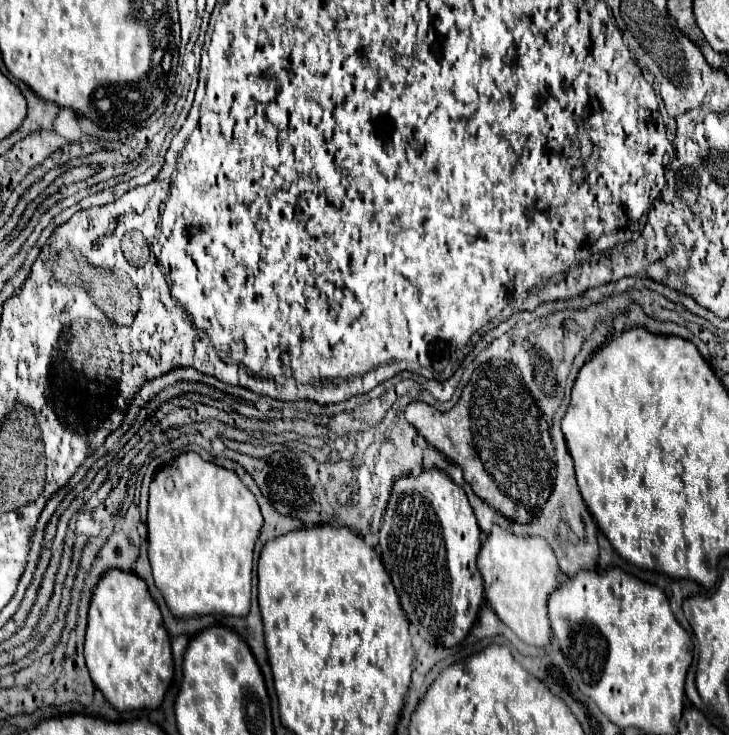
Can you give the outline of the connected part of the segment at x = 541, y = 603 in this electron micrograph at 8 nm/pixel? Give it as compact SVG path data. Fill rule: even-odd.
M493 524L491 534L481 546L477 564L479 564L483 582L485 582L485 600L497 612L499 620L505 622L525 644L539 646L539 648L547 646L551 642L551 626L547 618L547 598L559 586L559 566L557 566L557 560L555 560L555 554L549 542L537 536L517 536L501 528L499 524Z

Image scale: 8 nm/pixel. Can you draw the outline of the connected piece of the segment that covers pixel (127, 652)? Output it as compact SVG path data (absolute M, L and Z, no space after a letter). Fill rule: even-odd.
M111 568L93 588L87 610L85 662L93 684L115 710L161 706L173 678L171 642L147 584L133 572Z

